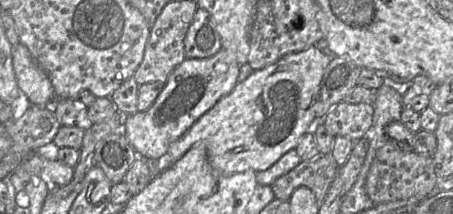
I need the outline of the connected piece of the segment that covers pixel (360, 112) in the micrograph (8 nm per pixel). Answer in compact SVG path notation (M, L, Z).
M340 102L324 116L323 124L333 136L345 136L358 141L372 125L373 114L373 104Z

